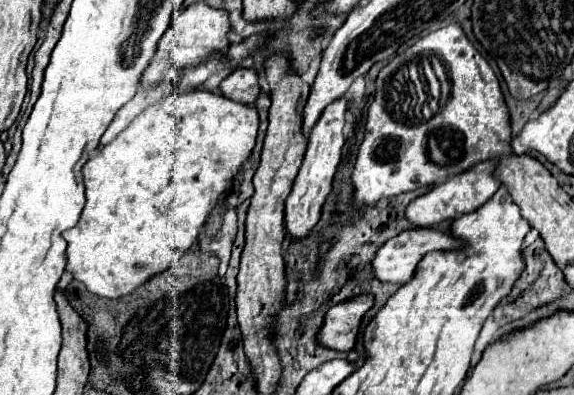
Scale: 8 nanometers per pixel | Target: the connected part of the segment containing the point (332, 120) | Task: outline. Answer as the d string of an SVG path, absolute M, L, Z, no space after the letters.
M338 99L332 105L328 105L318 123L314 125L312 133L310 133L310 141L306 147L306 155L304 155L304 163L298 171L298 177L294 181L292 193L286 197L286 207L284 207L284 219L286 219L286 229L288 235L294 241L306 239L310 235L310 231L314 229L314 225L320 219L322 213L322 205L326 201L326 195L332 191L332 177L336 173L336 167L342 159L342 147L344 147L344 125L346 125L346 99Z

